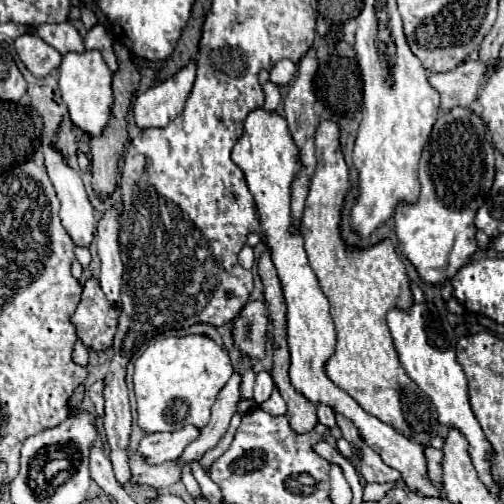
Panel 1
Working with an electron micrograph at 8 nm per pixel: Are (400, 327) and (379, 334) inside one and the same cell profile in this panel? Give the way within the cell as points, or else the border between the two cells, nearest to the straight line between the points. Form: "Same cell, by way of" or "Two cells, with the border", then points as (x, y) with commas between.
Two cells, with the border (414, 304), (408, 310), (392, 308), (388, 312), (387, 323), (392, 333), (399, 361), (402, 363), (405, 373), (431, 401)

